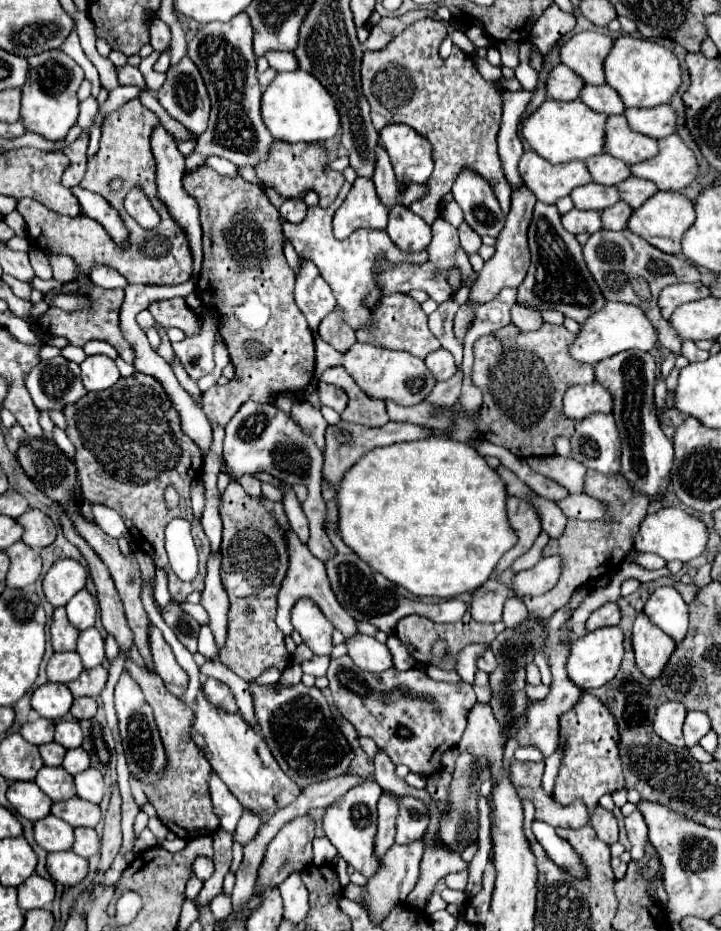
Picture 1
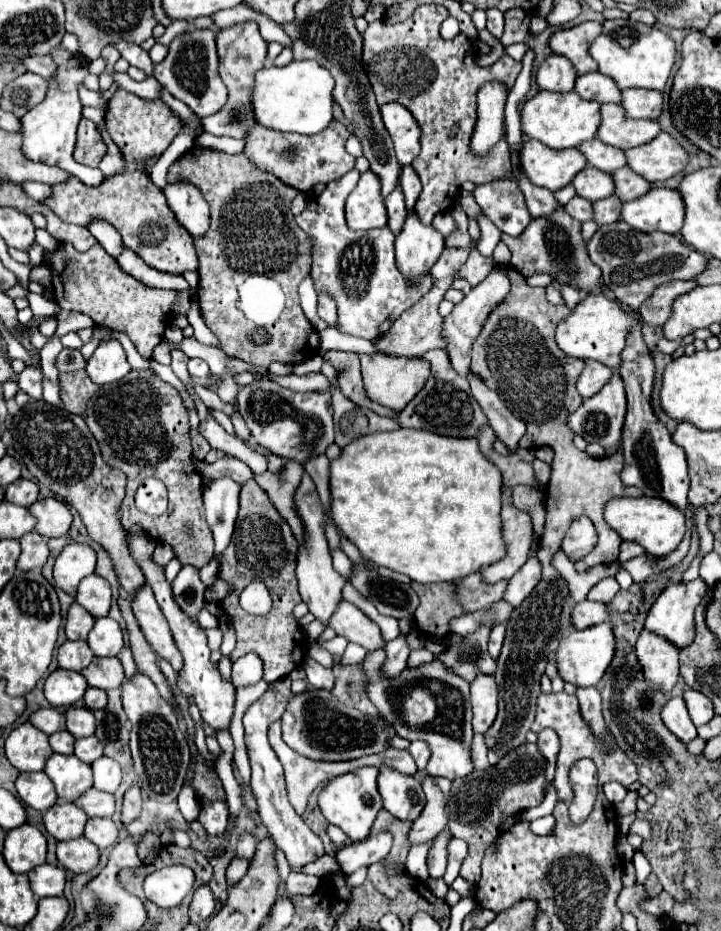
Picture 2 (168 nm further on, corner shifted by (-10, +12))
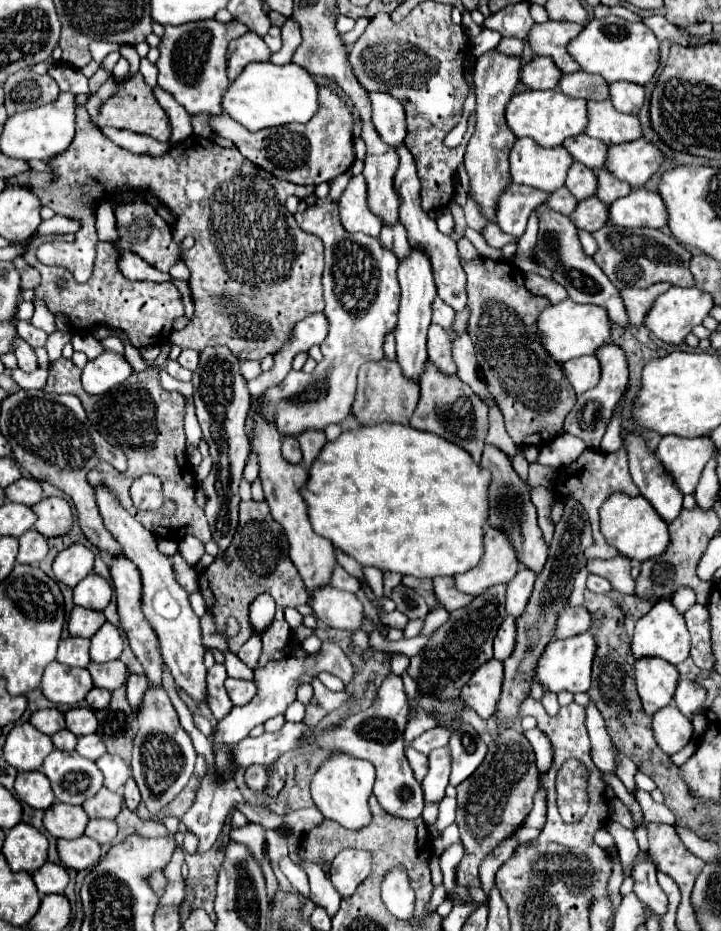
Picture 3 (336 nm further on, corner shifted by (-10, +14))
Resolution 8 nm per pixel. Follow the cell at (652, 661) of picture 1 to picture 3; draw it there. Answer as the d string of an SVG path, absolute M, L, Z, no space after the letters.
M641 658L635 662L635 684L645 714L655 714L673 702L679 672L663 658Z

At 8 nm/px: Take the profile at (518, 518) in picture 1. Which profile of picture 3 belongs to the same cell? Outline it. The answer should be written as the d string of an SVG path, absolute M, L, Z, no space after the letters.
M487 526L483 536L483 546L485 552L479 564L465 574L453 576L457 590L463 590L463 594L479 596L489 586L513 580L513 576L519 570L515 548L509 544L505 534Z

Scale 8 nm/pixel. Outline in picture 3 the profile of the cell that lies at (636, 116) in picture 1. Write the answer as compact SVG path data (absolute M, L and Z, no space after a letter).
M611 82L609 84L609 98L619 112L637 114L645 102L643 86L633 82Z

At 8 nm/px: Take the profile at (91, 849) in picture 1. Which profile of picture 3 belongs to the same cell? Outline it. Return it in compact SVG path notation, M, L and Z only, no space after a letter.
M89 820L85 834L93 840L97 840L99 844L109 844L115 840L117 836L117 824L113 820Z

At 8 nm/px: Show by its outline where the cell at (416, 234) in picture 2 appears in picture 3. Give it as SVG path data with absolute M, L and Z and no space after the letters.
M413 248L411 256L399 264L399 284L401 284L401 308L399 308L399 322L395 328L395 342L397 342L397 362L409 380L419 380L423 370L427 368L427 328L431 324L431 302L437 296L437 288L433 282L431 262L425 252Z

